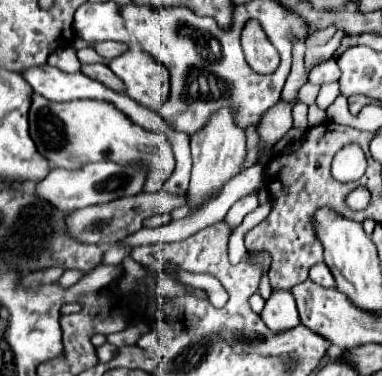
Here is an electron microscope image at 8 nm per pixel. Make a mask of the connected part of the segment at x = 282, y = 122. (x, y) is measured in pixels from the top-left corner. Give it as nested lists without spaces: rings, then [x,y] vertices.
[[[278,100],[270,110],[266,110],[266,114],[262,114],[260,122],[256,124],[258,146],[252,148],[252,150],[248,150],[246,162],[244,162],[242,170],[254,166],[258,162],[260,152],[264,148],[272,148],[292,128],[292,106],[294,104],[296,104],[296,100],[292,100],[292,102]]]

